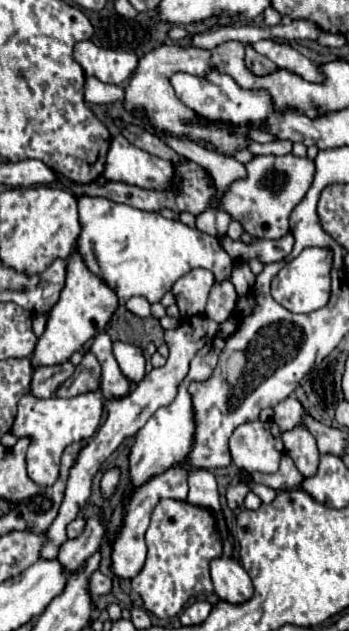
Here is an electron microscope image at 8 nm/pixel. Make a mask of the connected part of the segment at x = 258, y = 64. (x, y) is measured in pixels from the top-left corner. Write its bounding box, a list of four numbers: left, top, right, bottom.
[244,44,276,74]

